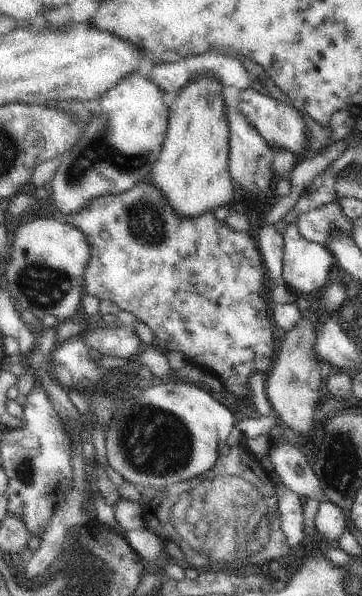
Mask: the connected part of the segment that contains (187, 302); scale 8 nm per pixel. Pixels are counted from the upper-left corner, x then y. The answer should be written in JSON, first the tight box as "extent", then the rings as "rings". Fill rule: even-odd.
{"extent":[65,181,275,400],"rings":[[[139,181],[133,188],[126,190],[124,193],[103,195],[99,198],[90,200],[86,205],[83,205],[75,214],[68,214],[65,218],[69,224],[78,228],[84,235],[85,240],[90,246],[90,257],[83,271],[84,294],[85,296],[91,294],[99,300],[111,300],[115,302],[121,310],[131,312],[137,321],[141,321],[149,326],[153,333],[153,338],[150,344],[157,347],[162,352],[183,352],[188,364],[201,367],[204,371],[218,378],[223,384],[223,388],[227,392],[231,392],[235,398],[243,398],[244,400],[252,400],[252,391],[249,387],[249,380],[253,372],[260,372],[266,377],[264,382],[266,388],[267,378],[272,370],[274,364],[273,354],[275,354],[275,342],[273,342],[273,320],[268,317],[271,313],[269,305],[269,292],[271,292],[273,284],[264,286],[266,284],[266,268],[264,267],[264,260],[257,244],[257,239],[246,231],[234,231],[225,221],[217,220],[215,211],[207,211],[200,214],[198,217],[185,218],[170,205],[170,202],[163,196],[163,192],[153,188],[153,184],[149,182]]]}

